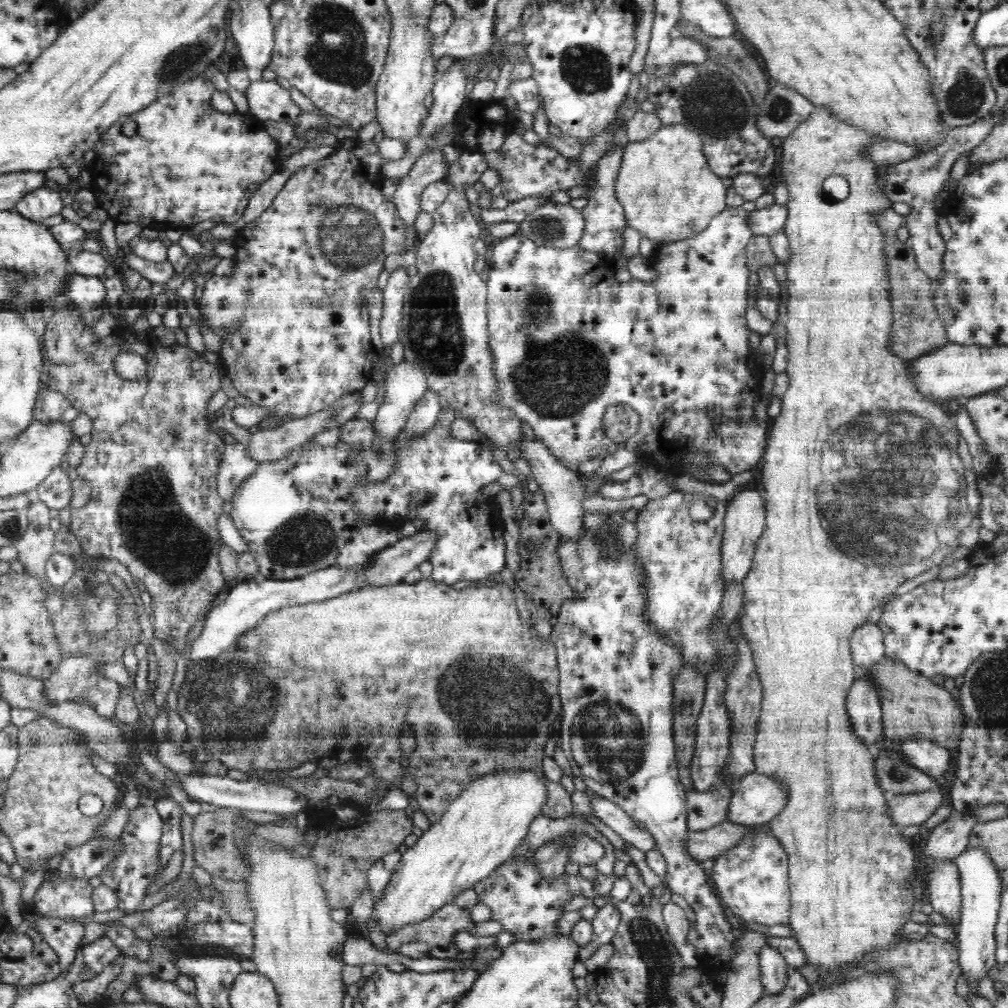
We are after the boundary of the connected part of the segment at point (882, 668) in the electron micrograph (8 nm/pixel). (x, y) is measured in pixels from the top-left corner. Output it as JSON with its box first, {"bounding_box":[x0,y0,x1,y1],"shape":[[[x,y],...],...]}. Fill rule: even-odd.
{"bounding_box":[857,656,964,749],"shape":[[[885,656],[876,663],[857,678],[872,680],[877,686],[877,692],[880,693],[884,738],[896,742],[910,736],[920,736],[942,748],[955,749],[960,744],[960,732],[964,726],[964,711],[960,702],[952,697],[944,685],[937,685],[930,677],[909,670],[901,662]]]}

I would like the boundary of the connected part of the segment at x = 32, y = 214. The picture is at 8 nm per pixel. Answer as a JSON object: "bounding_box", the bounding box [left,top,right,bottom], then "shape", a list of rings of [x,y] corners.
{"bounding_box":[15,187,62,223],"shape":[[[41,187],[27,193],[21,200],[15,202],[15,205],[15,211],[20,213],[20,216],[38,223],[49,216],[60,214],[62,198],[56,190]]]}

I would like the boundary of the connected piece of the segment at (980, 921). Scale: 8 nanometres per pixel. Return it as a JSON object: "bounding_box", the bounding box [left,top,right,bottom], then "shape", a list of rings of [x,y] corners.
{"bounding_box":[954,847,1003,981],"shape":[[[966,847],[954,861],[960,874],[962,899],[960,921],[957,924],[959,965],[968,981],[982,980],[988,976],[994,964],[997,964],[995,930],[1003,894],[1001,870],[991,861],[985,848]]]}

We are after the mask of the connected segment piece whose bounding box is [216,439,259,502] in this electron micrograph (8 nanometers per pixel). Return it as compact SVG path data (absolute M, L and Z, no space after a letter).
M230 439L225 444L216 478L217 491L222 500L231 502L232 495L258 466L259 464L249 456L246 445Z

